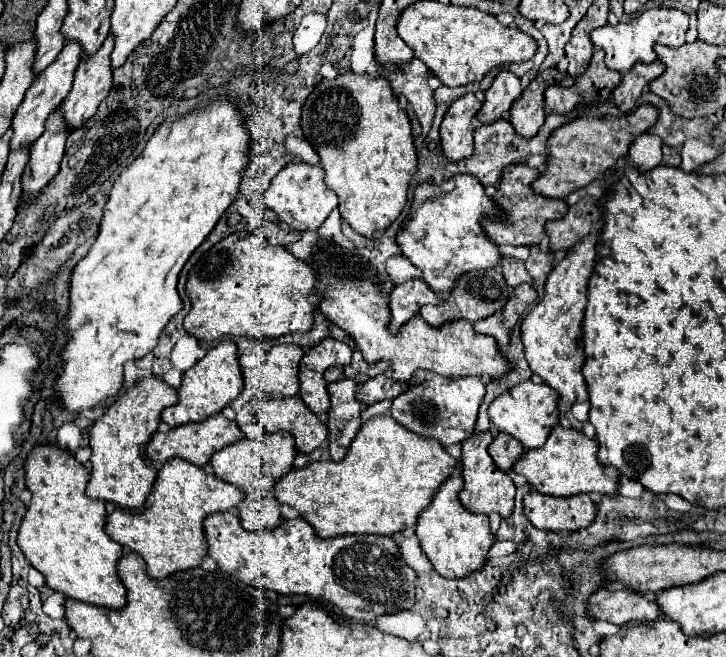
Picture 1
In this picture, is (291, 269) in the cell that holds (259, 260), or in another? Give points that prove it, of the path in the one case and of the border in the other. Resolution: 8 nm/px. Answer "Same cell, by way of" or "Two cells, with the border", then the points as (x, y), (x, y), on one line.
Same cell, by way of (275, 263)

